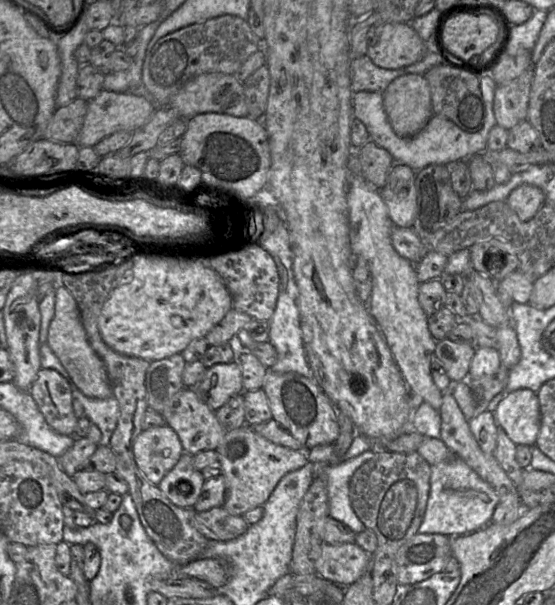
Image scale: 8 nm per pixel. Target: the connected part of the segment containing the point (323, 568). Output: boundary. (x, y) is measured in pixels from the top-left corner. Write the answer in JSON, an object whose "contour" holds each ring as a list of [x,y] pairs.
{"contour":[[[325,543],[314,562],[314,569],[323,579],[345,588],[363,575],[369,559],[370,555],[355,543]]]}

